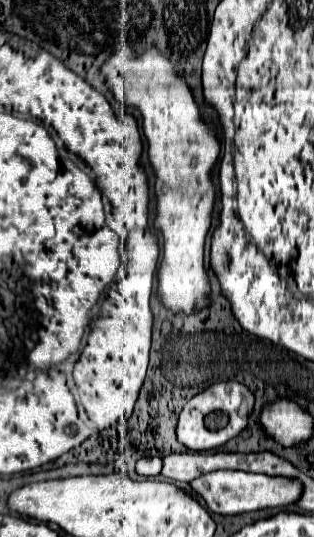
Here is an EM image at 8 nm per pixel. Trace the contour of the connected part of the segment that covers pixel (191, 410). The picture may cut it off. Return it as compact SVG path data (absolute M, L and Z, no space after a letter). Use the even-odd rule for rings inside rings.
M227 381L227 383L215 383L211 385L209 389L201 391L199 395L195 395L191 401L185 403L181 415L179 415L179 421L177 421L177 441L187 447L189 451L209 451L209 449L215 449L219 445L225 445L231 437L235 437L245 425L247 425L247 415L253 411L253 395L251 391L241 385L241 383L235 383L235 381ZM213 411L223 411L229 415L229 423L225 429L219 429L219 431L209 431L205 429L203 425L203 417L207 413L213 413Z

